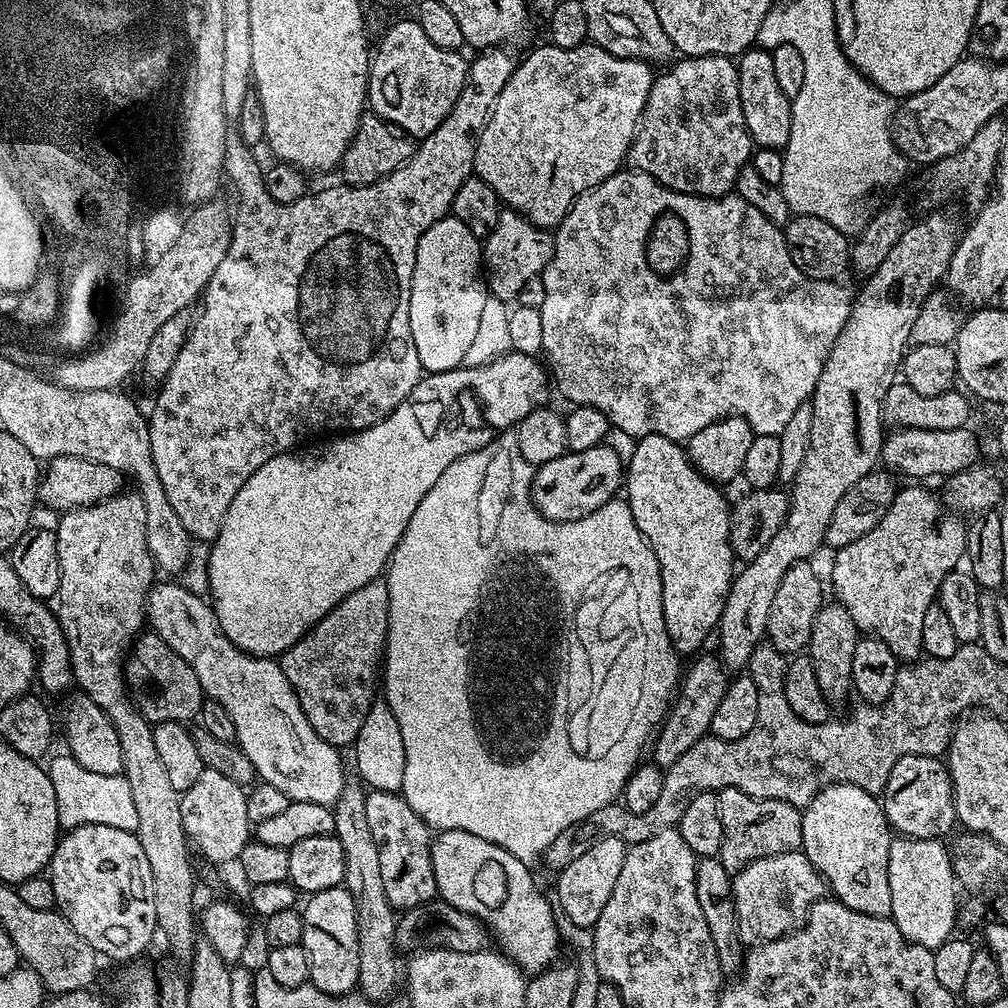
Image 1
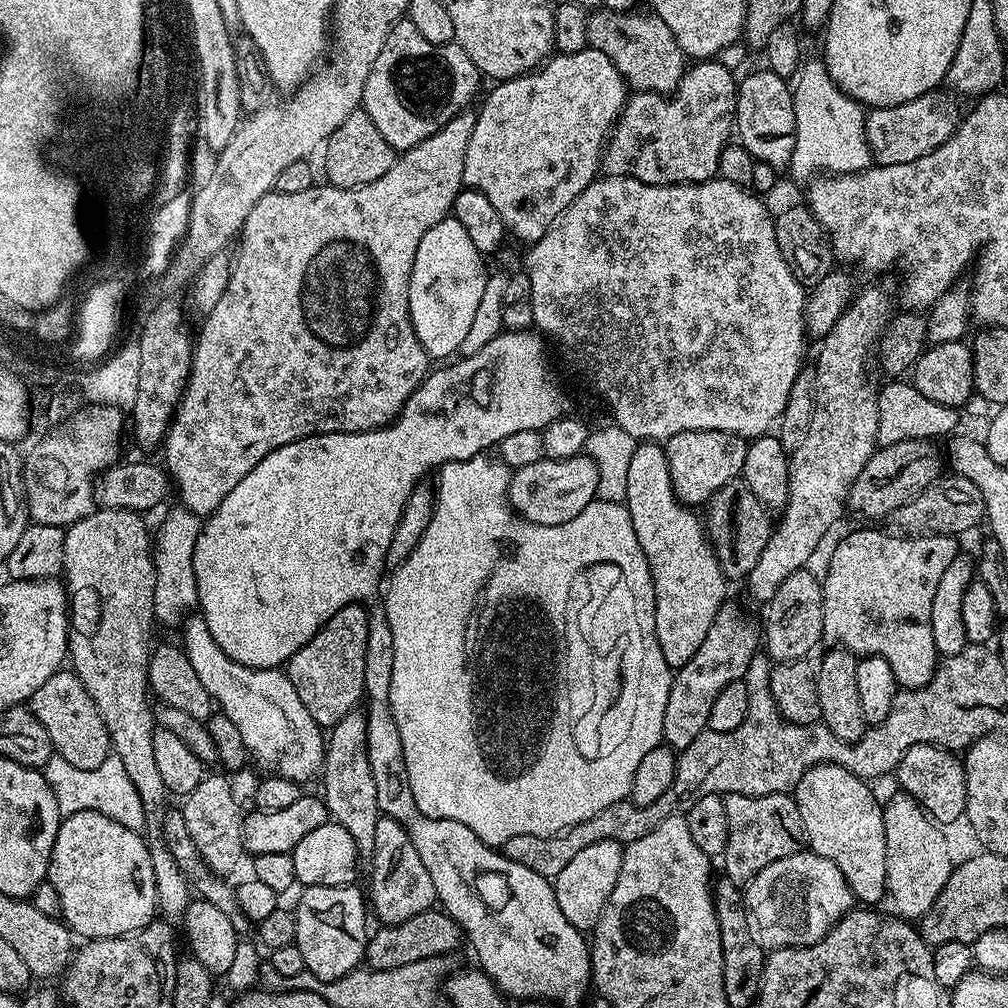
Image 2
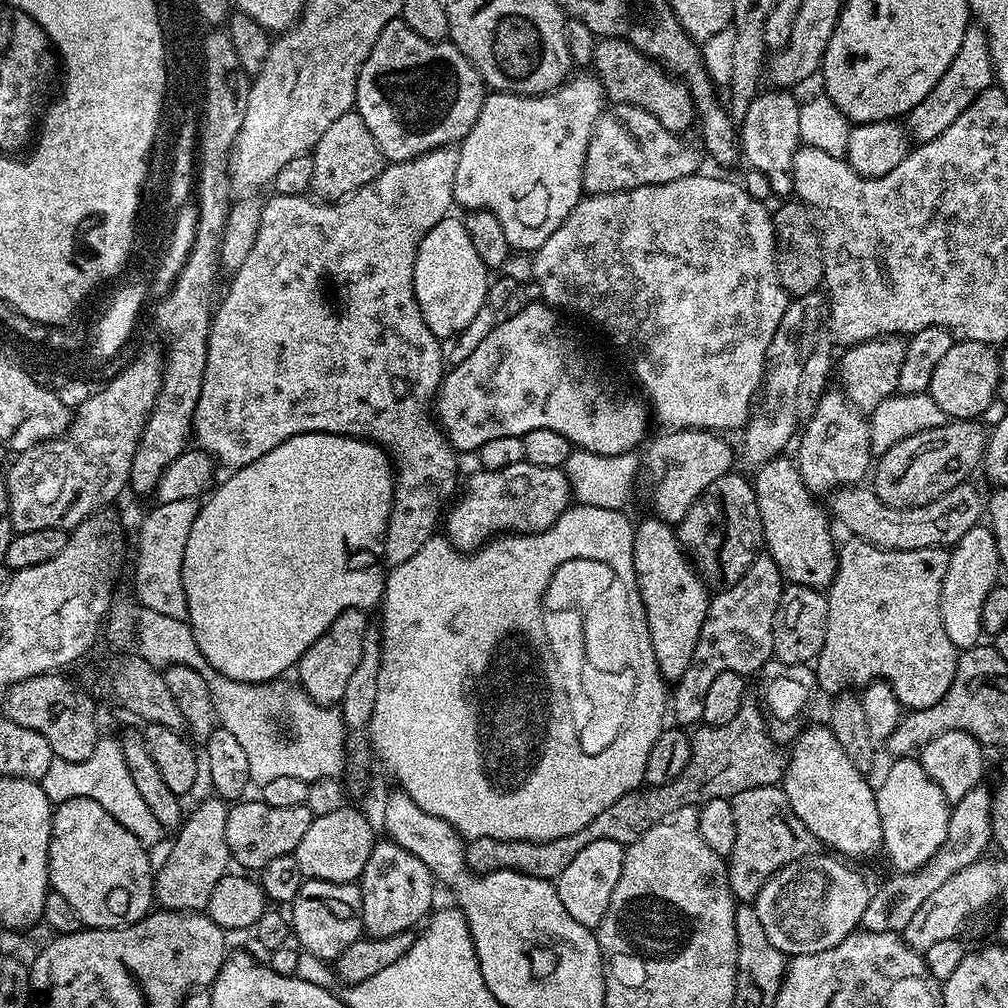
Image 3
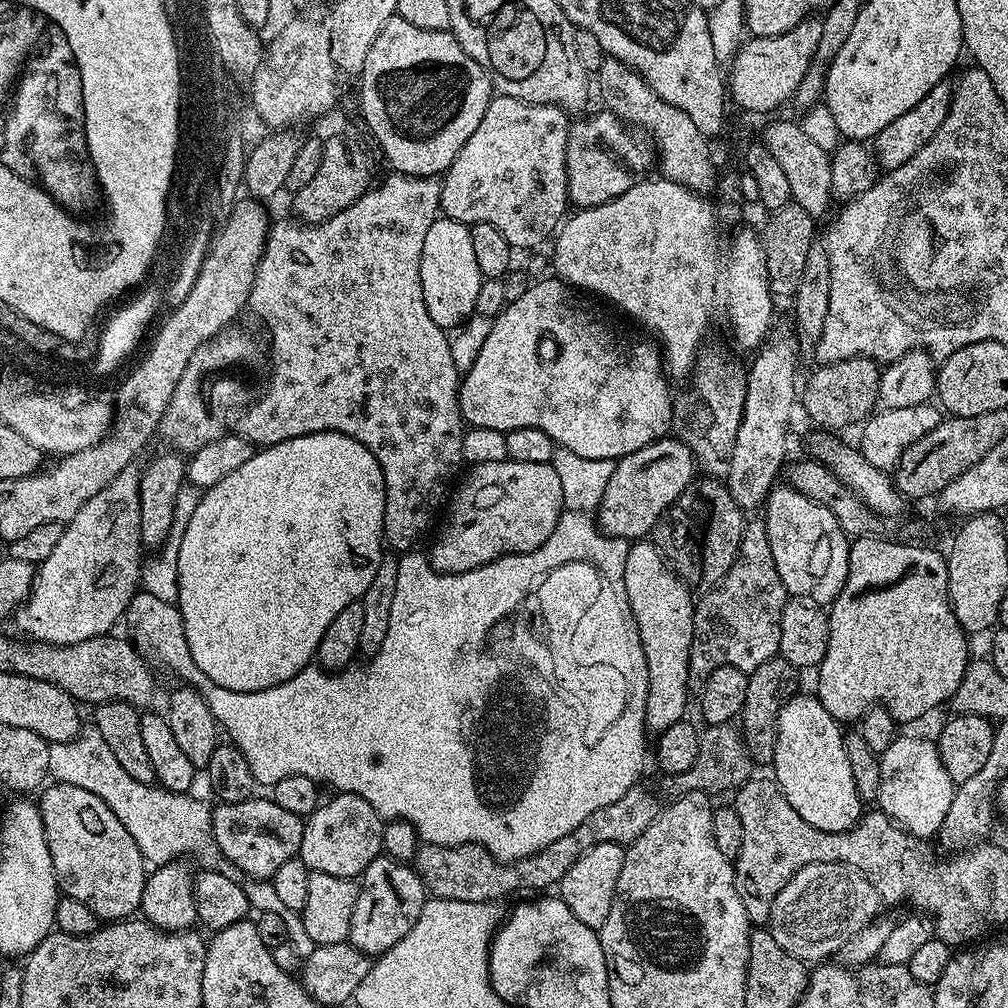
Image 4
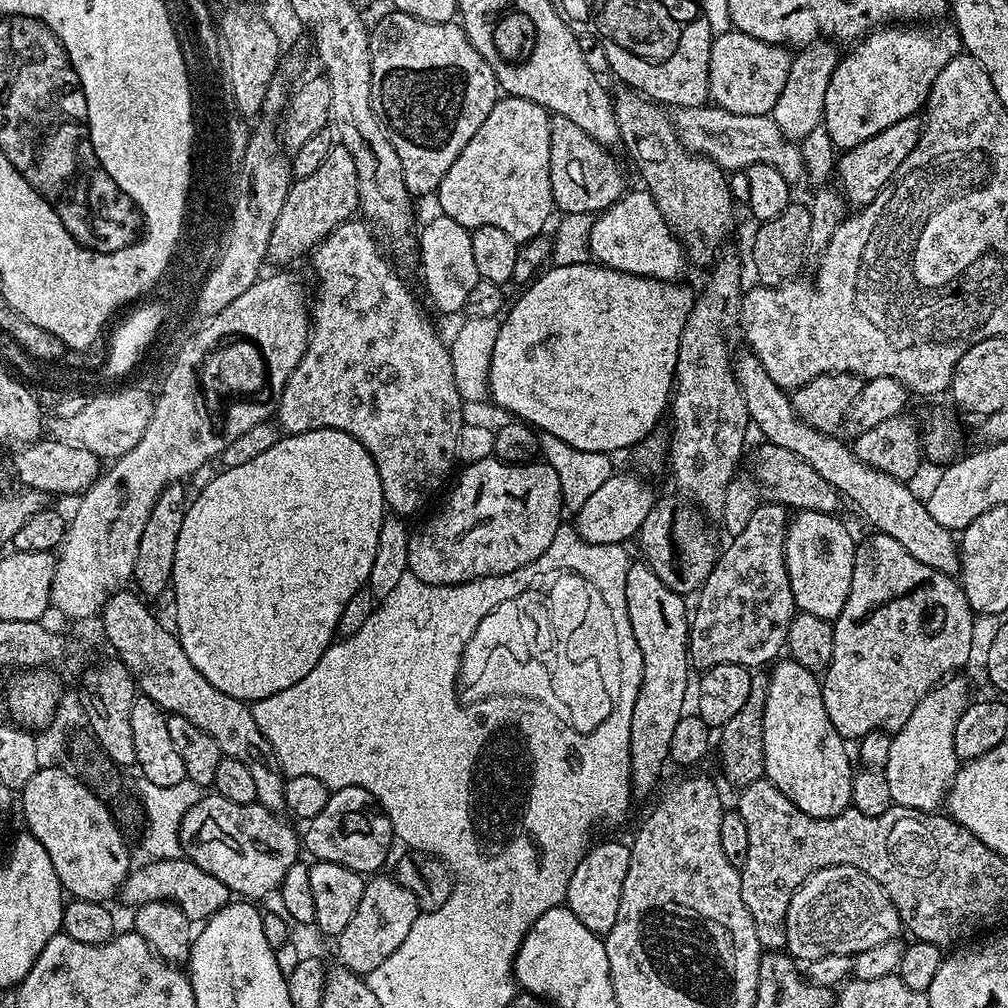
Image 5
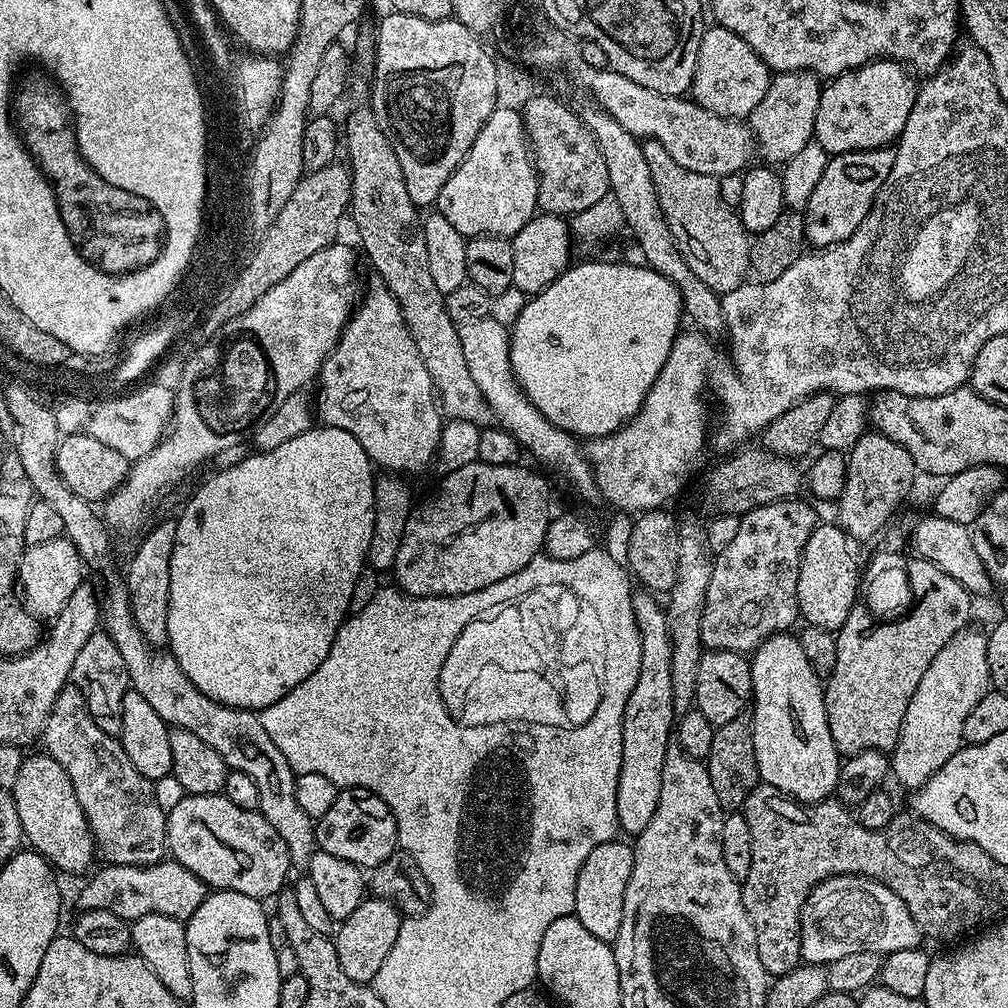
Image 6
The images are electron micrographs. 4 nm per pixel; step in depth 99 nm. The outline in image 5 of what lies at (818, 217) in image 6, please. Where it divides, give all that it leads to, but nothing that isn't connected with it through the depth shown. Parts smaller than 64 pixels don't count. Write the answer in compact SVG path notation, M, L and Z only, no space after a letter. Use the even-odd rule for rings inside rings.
M919 115L907 116L902 118L902 122L894 122L894 126L886 126L882 134L874 134L874 138L866 138L866 142L847 149L837 159L834 176L837 181L840 179L839 187L844 193L845 201L851 207L853 204L853 209L859 210L874 202L879 192L892 181L892 175L898 170L898 166L902 166L910 150L916 148L921 127Z

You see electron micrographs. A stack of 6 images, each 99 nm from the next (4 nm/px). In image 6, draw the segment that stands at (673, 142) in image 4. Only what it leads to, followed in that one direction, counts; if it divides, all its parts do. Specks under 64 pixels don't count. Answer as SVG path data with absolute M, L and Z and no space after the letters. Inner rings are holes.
M646 140L643 145L646 162L650 165L650 178L654 178L654 194L658 194L658 206L662 206L666 226L670 226L670 234L674 234L674 242L682 258L686 258L686 266L690 266L690 270L694 270L694 274L698 274L698 278L702 278L702 282L710 286L710 290L721 294L738 290L738 286L745 284L752 272L752 240L749 232L744 229L739 211L722 202L719 179L698 174L694 170L686 170L686 166L678 166L678 162L674 162L674 158L666 154L662 142Z

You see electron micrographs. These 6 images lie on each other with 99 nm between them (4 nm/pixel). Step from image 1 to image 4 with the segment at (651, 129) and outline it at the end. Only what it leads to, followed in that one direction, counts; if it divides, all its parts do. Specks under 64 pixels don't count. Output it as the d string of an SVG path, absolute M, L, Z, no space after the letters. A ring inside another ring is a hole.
M600 110L596 120L580 120L568 129L566 142L566 174L568 175L568 198L577 209L602 206L626 190L630 190L641 178L649 175L648 167L653 167L654 156L649 145L626 130L623 120L613 112ZM624 148L624 152L620 152ZM648 148L649 152L648 153ZM652 155L652 156L651 156Z

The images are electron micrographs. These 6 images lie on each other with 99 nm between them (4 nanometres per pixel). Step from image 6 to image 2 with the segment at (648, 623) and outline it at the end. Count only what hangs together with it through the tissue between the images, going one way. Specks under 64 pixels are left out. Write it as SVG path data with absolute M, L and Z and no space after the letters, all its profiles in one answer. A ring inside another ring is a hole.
M637 443L627 473L625 501L630 522L634 522L634 534L638 534L640 549L642 554L646 554L654 582L654 594L650 599L658 646L662 650L662 658L666 658L666 662L675 670L690 662L690 658L694 658L698 646L702 646L706 634L710 634L710 626L714 626L714 618L726 602L727 596L724 595L727 594L730 584L720 568L712 543L708 540L703 519L699 515L695 516L692 513L695 511L689 505L681 504L676 497L668 459L659 443Z

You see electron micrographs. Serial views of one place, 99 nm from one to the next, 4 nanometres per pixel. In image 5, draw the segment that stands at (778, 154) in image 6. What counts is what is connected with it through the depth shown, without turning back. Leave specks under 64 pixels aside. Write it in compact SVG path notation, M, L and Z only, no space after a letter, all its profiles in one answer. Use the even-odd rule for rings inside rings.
M821 38L813 44L804 45L792 57L790 75L786 78L786 86L782 86L782 94L778 94L778 102L774 102L770 113L772 120L793 142L802 142L810 134L810 130L821 127L826 106L826 86L830 86L830 78L840 61L841 49L831 39Z

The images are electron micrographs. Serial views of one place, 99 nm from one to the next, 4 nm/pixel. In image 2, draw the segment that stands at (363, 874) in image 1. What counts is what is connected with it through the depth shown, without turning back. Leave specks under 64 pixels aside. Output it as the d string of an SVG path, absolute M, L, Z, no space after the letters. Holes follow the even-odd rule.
M353 710L342 718L342 722L335 724L327 733L326 747L324 749L324 767L322 777L324 776L324 792L322 799L324 805L328 807L328 815L335 823L342 826L354 838L357 853L361 857L371 857L374 846L374 826L378 826L382 815L378 806L378 793L374 790L374 776L370 774L370 758L366 758L366 718L363 711Z

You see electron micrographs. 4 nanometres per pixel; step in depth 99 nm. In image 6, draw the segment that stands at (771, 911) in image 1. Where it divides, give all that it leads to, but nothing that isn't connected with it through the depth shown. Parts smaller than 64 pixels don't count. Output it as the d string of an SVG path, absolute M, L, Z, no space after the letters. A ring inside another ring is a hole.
M831 876L816 885L806 898L800 915L800 955L807 963L827 966L846 954L859 952L879 952L887 954L898 950L921 947L922 933L918 922L906 910L906 902L886 886L865 876Z

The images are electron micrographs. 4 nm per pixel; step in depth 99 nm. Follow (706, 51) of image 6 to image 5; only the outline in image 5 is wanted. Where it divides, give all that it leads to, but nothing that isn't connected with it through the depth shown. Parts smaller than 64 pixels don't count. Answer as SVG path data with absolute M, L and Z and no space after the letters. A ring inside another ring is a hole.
M735 30L713 35L710 46L710 90L711 103L717 108L725 108L734 114L769 115L778 102L778 94L782 94L782 86L786 86L786 78L790 75L793 53L787 47L762 42L758 38L750 38L750 34L742 34Z

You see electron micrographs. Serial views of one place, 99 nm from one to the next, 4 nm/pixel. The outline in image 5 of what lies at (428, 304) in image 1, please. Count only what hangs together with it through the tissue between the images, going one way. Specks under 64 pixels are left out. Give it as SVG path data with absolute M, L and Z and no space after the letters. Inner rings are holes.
M443 214L436 217L418 232L418 257L420 272L424 275L424 288L432 304L440 312L463 313L466 297L474 282L478 282L478 266L474 262L472 232L466 226L454 222L454 218Z

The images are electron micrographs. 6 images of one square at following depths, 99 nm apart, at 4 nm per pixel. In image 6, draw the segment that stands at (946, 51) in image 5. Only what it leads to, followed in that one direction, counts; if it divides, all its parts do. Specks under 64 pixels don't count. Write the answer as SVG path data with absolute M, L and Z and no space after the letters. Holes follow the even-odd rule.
M881 58L829 79L820 90L818 114L814 118L815 143L837 156L843 152L882 148L899 141L906 118L910 118L914 110L917 91L917 77L899 60Z

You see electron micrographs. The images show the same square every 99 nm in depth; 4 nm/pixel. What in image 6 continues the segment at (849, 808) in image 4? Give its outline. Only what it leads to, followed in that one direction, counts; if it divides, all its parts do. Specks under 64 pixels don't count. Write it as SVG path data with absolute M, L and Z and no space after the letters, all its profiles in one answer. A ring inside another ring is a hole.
M777 634L761 642L756 651L751 653L750 663L752 665L750 719L754 734L754 754L761 781L774 786L781 794L803 805L829 799L840 782L842 757L834 746L834 738L830 738L822 677L814 674L814 666L806 662L806 654L802 651L800 641L792 634Z

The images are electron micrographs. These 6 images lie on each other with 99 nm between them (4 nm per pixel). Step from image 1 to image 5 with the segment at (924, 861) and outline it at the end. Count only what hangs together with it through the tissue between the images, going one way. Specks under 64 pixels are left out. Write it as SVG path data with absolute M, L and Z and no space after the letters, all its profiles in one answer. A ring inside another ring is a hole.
M963 675L945 678L932 688L914 706L914 714L906 721L906 726L892 736L890 758L886 758L883 774L890 782L890 798L893 804L906 806L910 810L935 813L936 808L945 803L952 779L956 777L958 761L954 754L954 726L958 718L968 709L968 684Z

